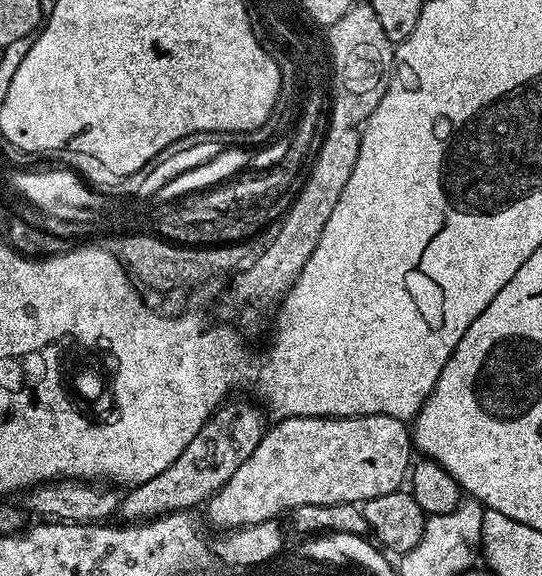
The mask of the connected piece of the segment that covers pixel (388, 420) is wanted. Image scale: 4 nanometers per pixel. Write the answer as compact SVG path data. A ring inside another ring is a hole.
M357 415L356 417L340 417L339 419L329 419L328 417L292 417L291 419L279 419L273 424L275 427L265 432L260 441L260 445L256 445L256 449L252 449L252 457L248 457L248 461L244 461L244 465L240 465L240 469L236 469L236 473L232 473L232 477L228 477L228 481L220 490L215 493L211 499L205 504L204 512L221 529L237 529L240 527L251 527L257 523L269 523L277 520L281 511L292 513L298 507L304 505L336 505L337 503L357 503L359 505L366 503L372 497L384 497L384 493L392 493L399 490L407 482L408 472L412 466L412 458L410 459L410 451L412 452L412 431L403 420L396 417L388 417L387 415Z

